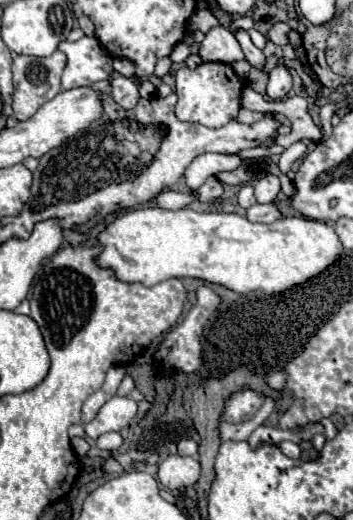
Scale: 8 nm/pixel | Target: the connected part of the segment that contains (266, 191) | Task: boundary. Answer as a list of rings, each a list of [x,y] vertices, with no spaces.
[[[265,176],[261,180],[255,182],[255,198],[259,204],[269,204],[277,198],[281,186],[279,186],[279,178],[277,176]]]

